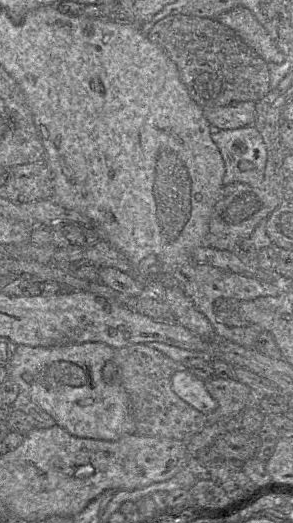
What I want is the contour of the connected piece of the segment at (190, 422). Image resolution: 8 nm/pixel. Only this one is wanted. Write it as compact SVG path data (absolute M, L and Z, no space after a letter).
M146 344L117 349L112 359L131 404L136 433L188 441L207 424L208 417L182 400L172 389L171 378L181 365Z

